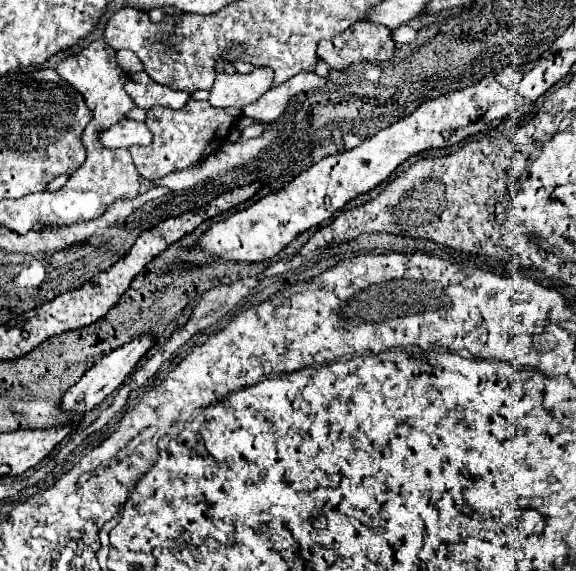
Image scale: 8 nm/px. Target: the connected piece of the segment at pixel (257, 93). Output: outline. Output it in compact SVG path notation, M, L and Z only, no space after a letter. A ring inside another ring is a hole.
M255 68L251 74L217 74L209 102L217 108L245 108L259 100L273 84L273 70Z

